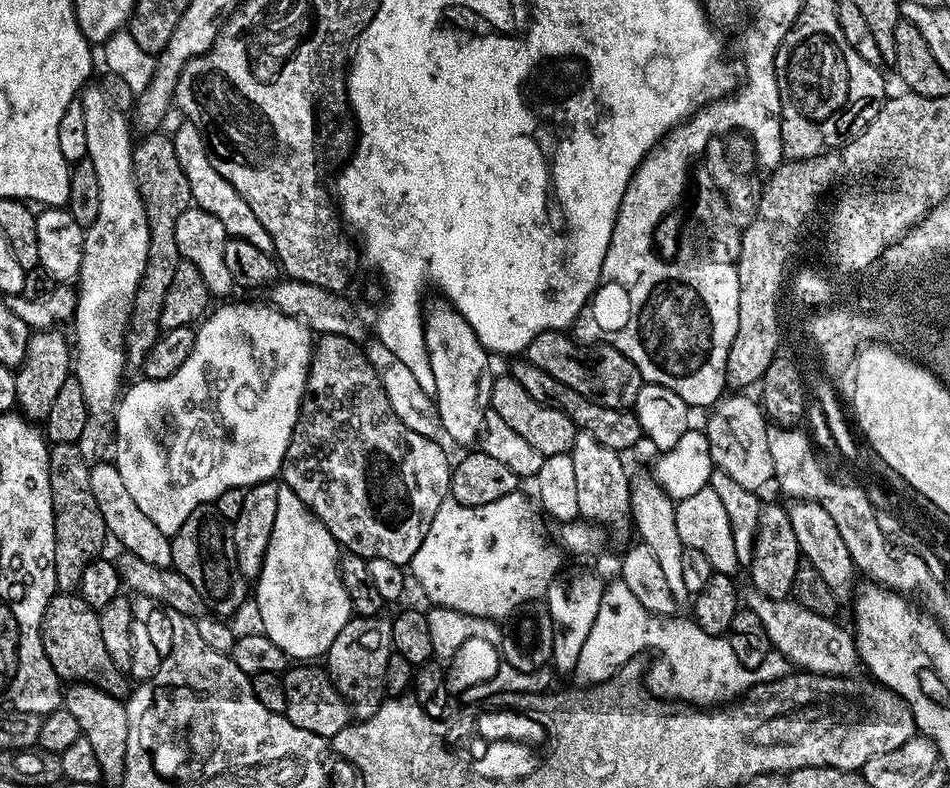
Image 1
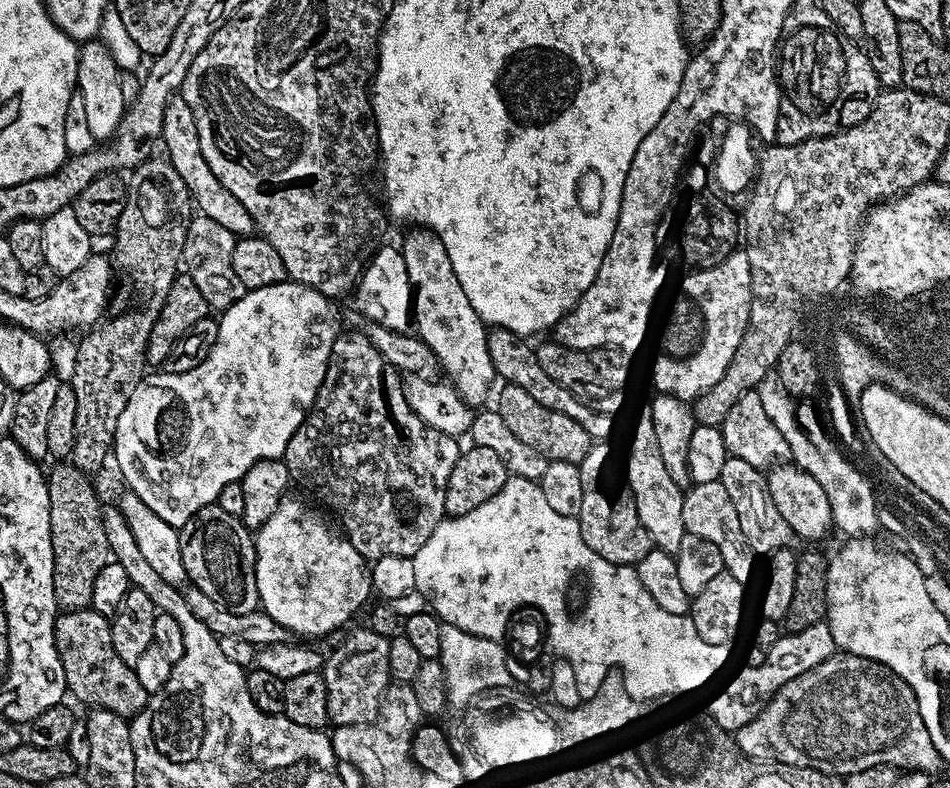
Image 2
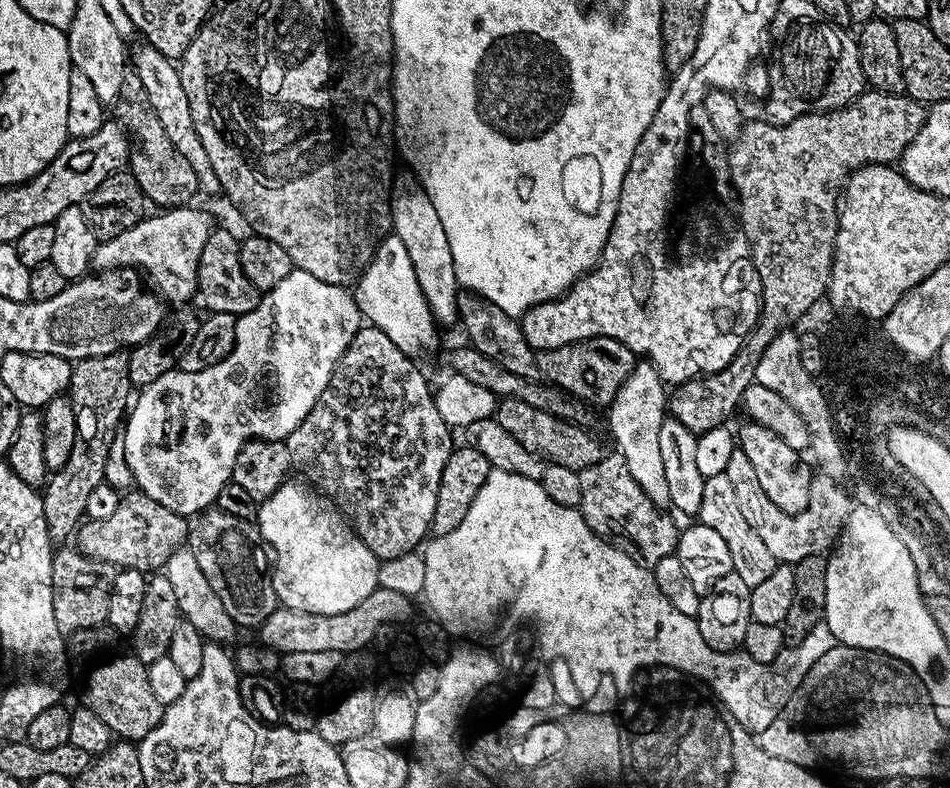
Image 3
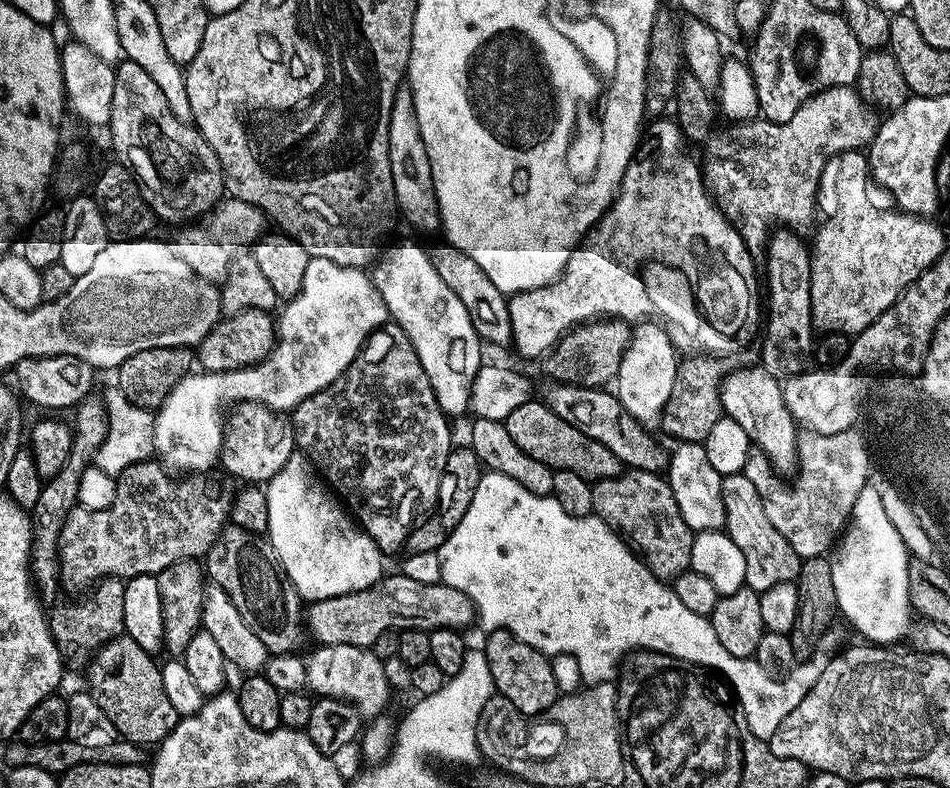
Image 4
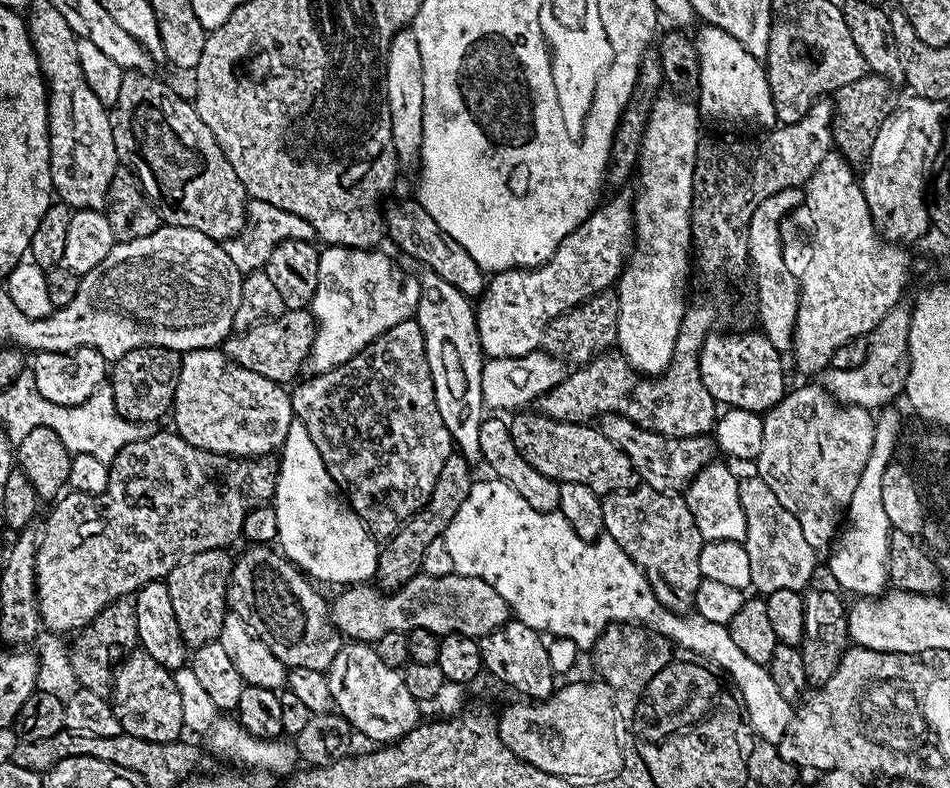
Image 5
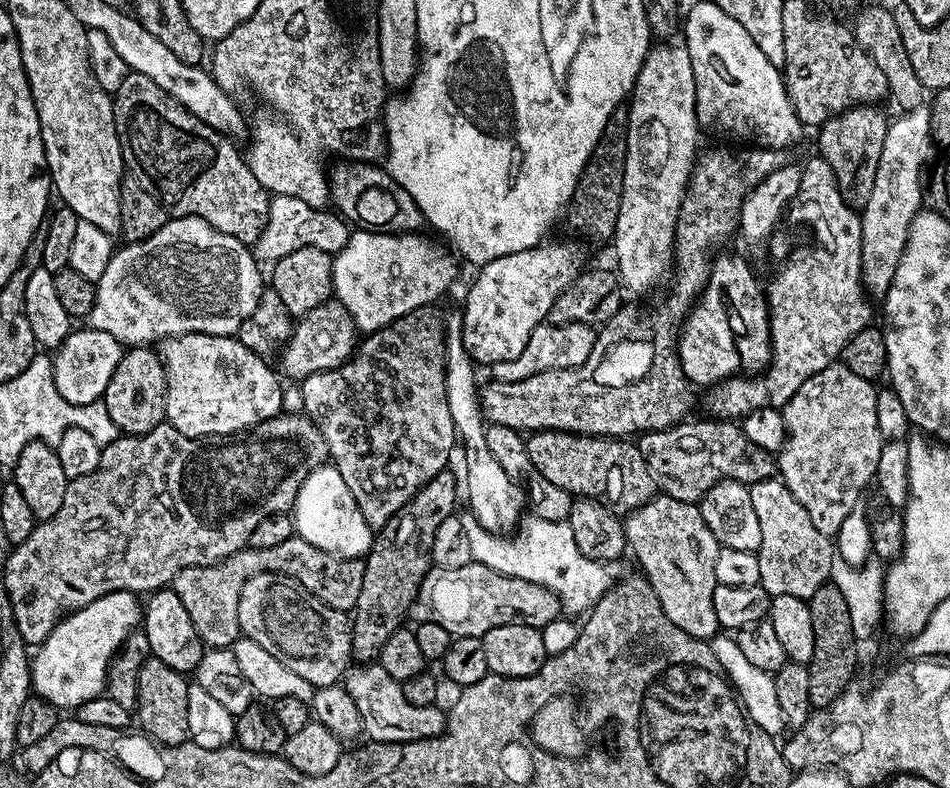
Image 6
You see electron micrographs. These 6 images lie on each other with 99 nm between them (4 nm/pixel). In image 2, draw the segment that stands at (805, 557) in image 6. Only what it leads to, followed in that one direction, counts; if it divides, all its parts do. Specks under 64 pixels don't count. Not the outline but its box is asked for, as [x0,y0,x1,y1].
[682,479,758,586]

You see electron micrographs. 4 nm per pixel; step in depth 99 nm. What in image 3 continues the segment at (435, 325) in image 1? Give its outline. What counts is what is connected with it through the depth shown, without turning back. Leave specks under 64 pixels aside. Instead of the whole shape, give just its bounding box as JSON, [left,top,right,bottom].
[392,183,462,325]

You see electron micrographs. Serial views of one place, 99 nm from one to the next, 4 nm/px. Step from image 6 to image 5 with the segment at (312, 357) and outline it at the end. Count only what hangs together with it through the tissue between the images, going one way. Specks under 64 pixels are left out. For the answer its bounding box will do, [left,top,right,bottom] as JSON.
[222,310,316,385]

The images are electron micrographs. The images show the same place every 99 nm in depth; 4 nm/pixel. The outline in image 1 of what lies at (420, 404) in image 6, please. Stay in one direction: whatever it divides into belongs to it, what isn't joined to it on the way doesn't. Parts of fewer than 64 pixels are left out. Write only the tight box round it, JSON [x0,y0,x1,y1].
[282,334,453,566]

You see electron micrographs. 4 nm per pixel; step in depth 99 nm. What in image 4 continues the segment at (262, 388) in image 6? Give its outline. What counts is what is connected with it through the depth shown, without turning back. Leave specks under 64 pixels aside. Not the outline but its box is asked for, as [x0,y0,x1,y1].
[222,402,297,482]

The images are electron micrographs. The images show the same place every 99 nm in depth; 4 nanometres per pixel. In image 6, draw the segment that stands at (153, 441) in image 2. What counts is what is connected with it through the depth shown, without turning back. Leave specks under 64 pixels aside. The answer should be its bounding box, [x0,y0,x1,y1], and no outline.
[332,230,457,333]

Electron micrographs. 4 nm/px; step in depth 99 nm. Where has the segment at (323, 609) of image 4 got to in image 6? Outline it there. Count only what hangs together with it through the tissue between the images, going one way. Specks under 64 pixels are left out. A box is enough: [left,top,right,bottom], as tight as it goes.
[410,562,561,638]

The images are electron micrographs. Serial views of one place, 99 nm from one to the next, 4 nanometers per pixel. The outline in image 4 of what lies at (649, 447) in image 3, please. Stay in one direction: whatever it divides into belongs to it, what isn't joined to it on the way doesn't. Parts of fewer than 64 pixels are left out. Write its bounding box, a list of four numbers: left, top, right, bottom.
[614,323,678,430]

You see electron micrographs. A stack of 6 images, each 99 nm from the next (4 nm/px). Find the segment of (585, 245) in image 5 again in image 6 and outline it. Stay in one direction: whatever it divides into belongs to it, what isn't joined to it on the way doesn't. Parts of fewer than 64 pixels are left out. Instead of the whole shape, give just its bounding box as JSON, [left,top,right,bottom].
[462,243,584,365]

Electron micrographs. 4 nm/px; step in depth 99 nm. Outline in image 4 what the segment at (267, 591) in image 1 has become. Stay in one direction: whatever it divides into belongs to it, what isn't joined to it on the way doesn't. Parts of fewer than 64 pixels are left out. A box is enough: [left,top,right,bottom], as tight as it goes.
[266,450,385,601]

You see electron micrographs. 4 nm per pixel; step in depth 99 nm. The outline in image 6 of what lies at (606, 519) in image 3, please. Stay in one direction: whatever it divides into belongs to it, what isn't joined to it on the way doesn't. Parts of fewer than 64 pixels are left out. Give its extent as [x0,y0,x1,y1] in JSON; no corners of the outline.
[623,494,721,641]

